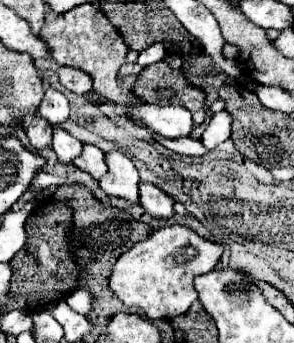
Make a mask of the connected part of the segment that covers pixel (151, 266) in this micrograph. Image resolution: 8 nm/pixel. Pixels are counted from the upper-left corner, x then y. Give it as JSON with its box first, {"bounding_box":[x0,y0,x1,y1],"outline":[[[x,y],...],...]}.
{"bounding_box":[111,224,223,320],"outline":[[[179,224],[165,226],[165,228],[155,230],[147,240],[139,242],[137,246],[127,250],[117,260],[117,264],[111,272],[111,288],[125,306],[139,308],[149,320],[157,320],[157,318],[167,318],[169,320],[169,318],[181,316],[193,304],[193,300],[197,300],[197,290],[193,288],[193,278],[211,272],[219,264],[221,254],[223,254],[221,244],[199,236],[195,230],[191,230],[187,226],[179,226]]]}

